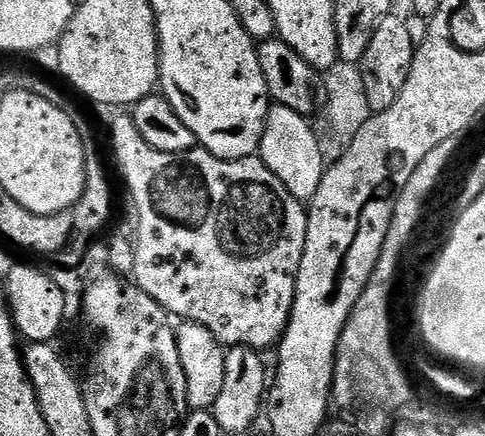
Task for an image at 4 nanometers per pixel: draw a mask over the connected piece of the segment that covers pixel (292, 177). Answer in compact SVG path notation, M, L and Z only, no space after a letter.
M272 106L267 112L263 140L259 142L258 149L263 164L279 178L285 189L300 201L310 201L315 196L325 170L319 148L320 136L315 136L314 129L307 123L310 123L308 116L299 115L288 107Z

